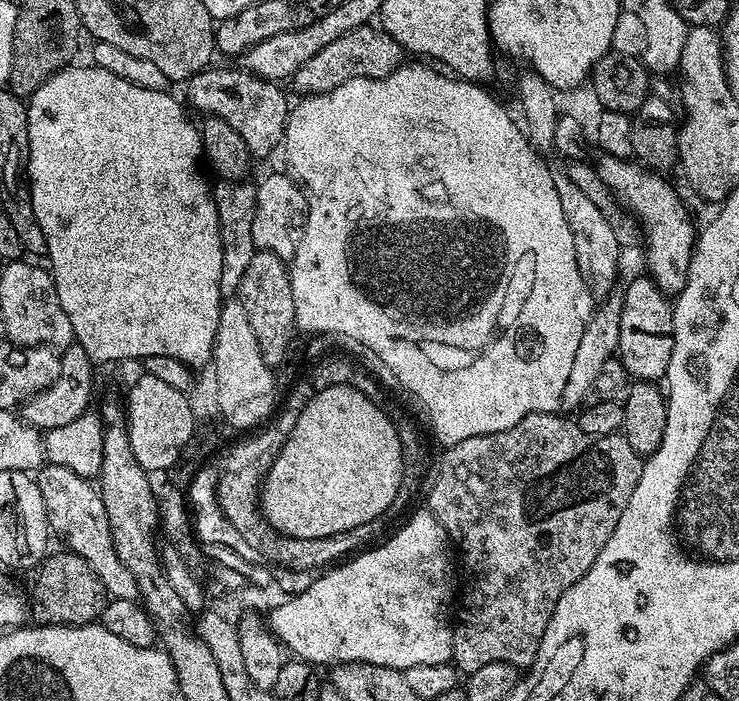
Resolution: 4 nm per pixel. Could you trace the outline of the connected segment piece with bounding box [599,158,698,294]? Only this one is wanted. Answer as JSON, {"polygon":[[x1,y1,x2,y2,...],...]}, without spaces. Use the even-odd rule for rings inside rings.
{"polygon":[[612,158,607,162,608,168,599,169,600,177,615,196,619,207,627,210,638,221,642,229,643,243,646,246,648,243,649,270,647,271,651,279,655,280,656,285,665,294,679,294,688,277,698,235,697,229,695,227,692,229,692,220,688,217,679,194,672,189,671,182,664,177,667,175,649,170,643,163,631,164,633,161,628,158]]}

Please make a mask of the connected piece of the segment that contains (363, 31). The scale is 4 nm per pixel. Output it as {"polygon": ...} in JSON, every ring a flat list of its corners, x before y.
{"polygon":[[363,24,350,34,342,34,342,38,334,38,330,46,322,46,310,62,302,62,299,70,290,78,290,84,293,84,298,91,304,92,305,97,317,96,323,92,334,90,342,86,342,82,350,82,354,78,369,76,370,78,382,78,388,76,396,68,401,67,406,60,406,51,403,46,385,32,380,26,372,24]]}

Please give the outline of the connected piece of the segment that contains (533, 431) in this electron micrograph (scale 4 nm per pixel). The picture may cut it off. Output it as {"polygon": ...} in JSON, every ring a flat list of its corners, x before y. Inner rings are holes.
{"polygon":[[532,412,522,418,514,426,501,432,466,438,462,442,445,447,440,461,436,464,437,476,432,480,432,489,428,492,427,511,438,518,453,541,460,543,460,552,464,555,464,568,472,581,468,584,468,593,464,596,464,609,455,613,452,630,452,659,461,673,482,670,490,662,506,662,516,665,517,669,527,669,536,660,542,642,542,634,546,634,546,626,550,622,556,604,578,578,594,566,598,554,602,554,602,546,610,542,610,534,614,534,614,526,618,526,618,518,622,518,622,510,626,510,626,502,630,502,630,494,634,494,634,486,640,481,642,457,633,450,630,442,622,434,614,436,591,436,580,429,579,423,563,420,560,414,550,412]]}

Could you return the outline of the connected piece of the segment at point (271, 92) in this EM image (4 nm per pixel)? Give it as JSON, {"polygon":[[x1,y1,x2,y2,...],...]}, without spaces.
{"polygon":[[209,66,187,81,189,100,187,103,193,109,204,104,201,113,222,118,222,122,230,122,230,126,234,126,234,130,242,134,246,146,252,144,250,151,253,157,270,155,279,144,281,147,288,127,290,103,288,104,283,90,280,89,283,87,275,80,264,80,240,66,216,67]]}

